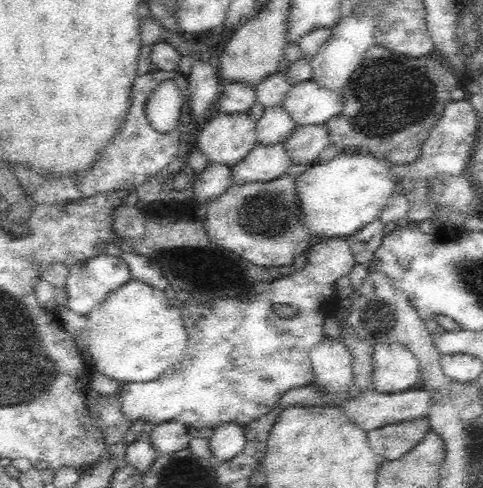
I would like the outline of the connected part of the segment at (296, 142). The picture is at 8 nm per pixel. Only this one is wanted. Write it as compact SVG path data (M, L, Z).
M296 125L292 134L283 143L286 154L290 157L291 164L304 164L310 165L314 163L314 160L320 156L324 156L324 150L330 148L330 141L328 138L328 129L326 125Z

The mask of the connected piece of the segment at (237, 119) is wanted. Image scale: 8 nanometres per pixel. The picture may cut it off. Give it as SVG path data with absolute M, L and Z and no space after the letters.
M213 111L212 118L203 121L197 132L195 150L205 154L208 165L226 165L233 167L240 162L257 145L256 121L248 113L226 114L222 111Z

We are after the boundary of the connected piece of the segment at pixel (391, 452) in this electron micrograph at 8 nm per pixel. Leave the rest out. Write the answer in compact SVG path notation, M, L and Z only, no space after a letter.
M427 417L390 423L382 428L369 430L368 443L379 457L393 461L412 450L430 429Z

